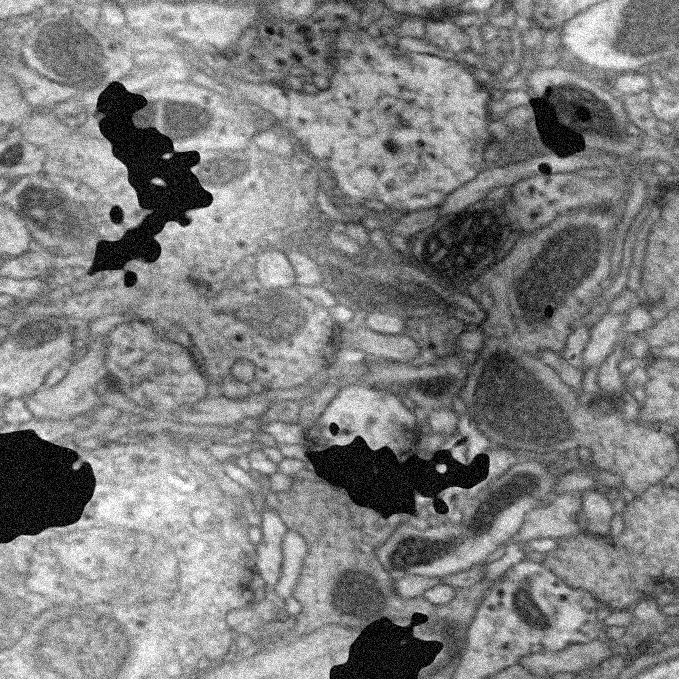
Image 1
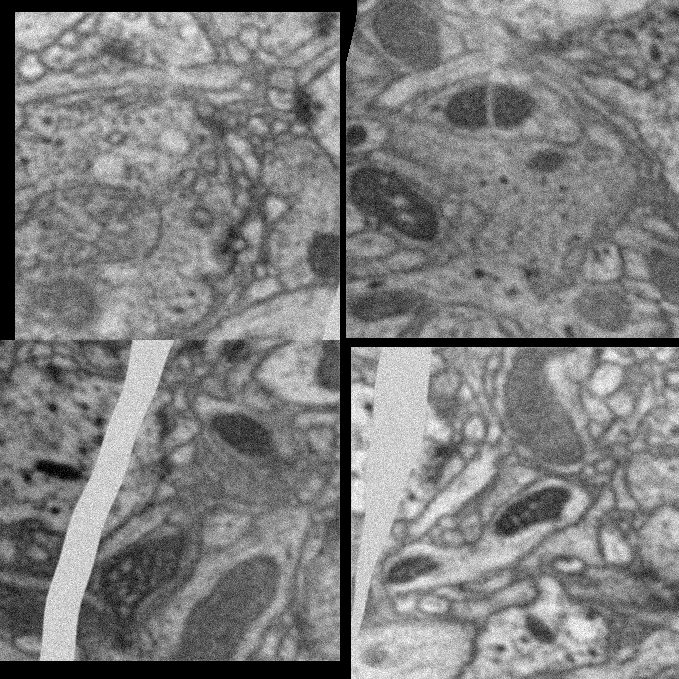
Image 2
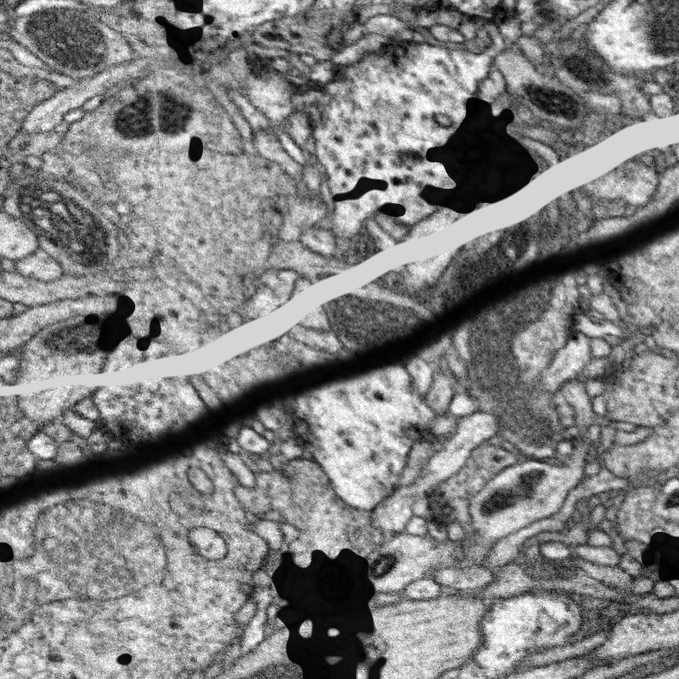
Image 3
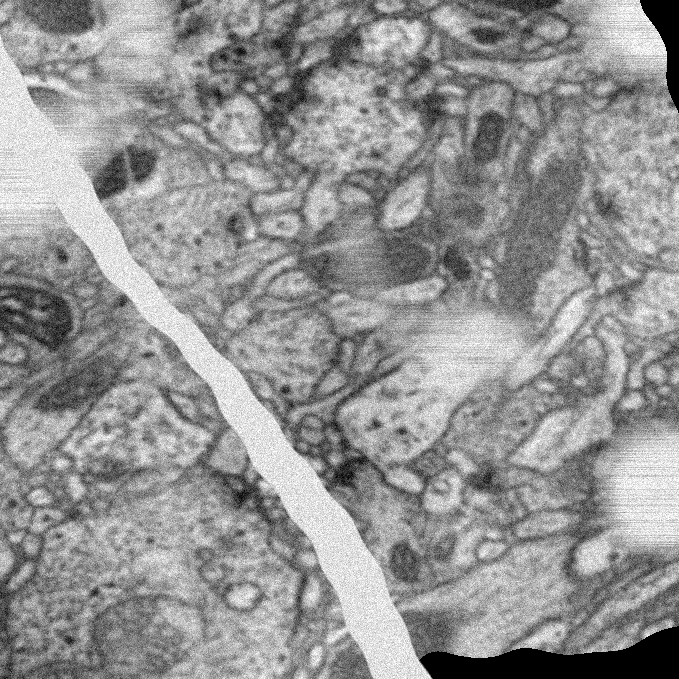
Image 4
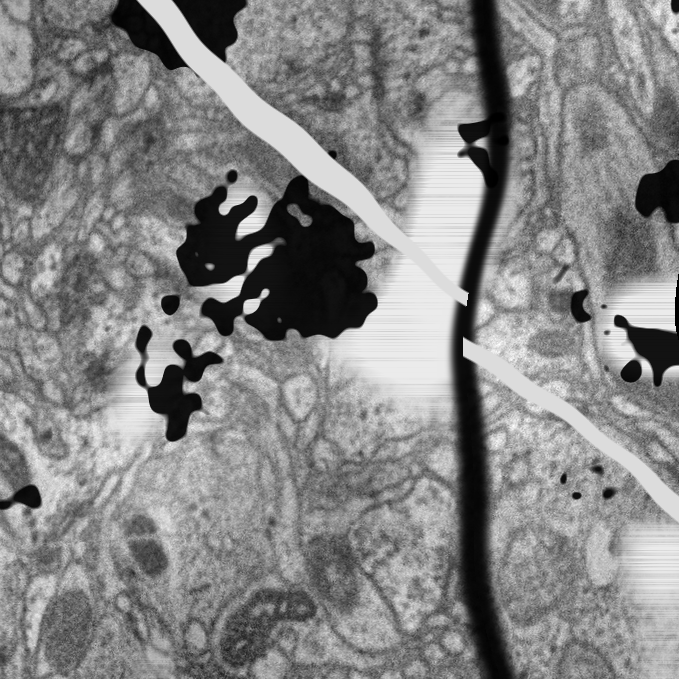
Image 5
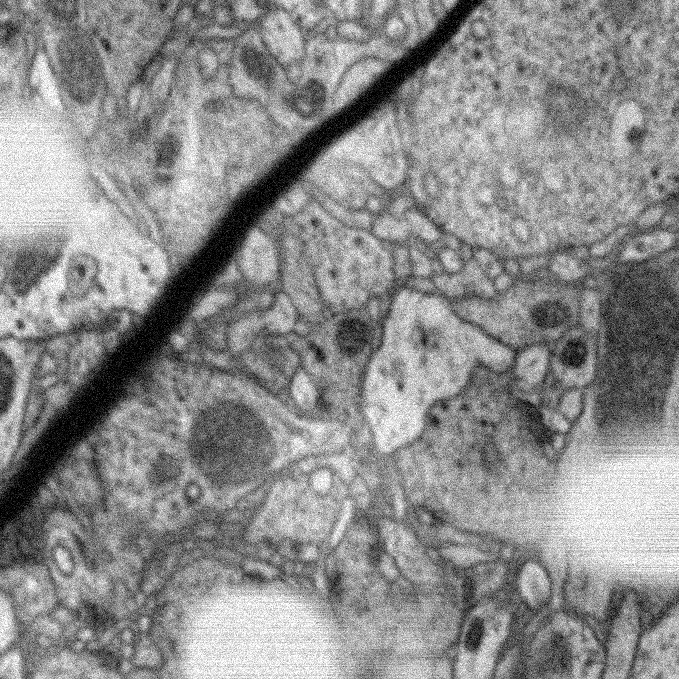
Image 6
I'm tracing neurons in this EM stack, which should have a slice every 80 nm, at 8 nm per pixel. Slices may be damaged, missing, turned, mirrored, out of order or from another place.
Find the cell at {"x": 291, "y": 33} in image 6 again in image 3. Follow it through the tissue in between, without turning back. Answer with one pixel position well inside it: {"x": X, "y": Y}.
{"x": 8, "y": 237}

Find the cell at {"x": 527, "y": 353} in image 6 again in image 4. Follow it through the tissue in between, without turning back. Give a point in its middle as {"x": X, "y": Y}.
{"x": 445, "y": 495}

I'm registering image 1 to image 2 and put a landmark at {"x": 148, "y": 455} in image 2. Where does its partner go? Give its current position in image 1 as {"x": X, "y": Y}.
{"x": 467, "y": 125}

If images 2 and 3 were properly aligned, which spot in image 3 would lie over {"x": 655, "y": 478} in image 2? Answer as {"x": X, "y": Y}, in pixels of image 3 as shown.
{"x": 636, "y": 459}

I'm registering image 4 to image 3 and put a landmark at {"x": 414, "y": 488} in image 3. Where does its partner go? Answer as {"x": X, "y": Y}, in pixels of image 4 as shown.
{"x": 464, "y": 455}

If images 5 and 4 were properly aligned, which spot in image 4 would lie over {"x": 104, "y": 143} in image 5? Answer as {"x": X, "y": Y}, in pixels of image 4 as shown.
{"x": 523, "y": 55}

